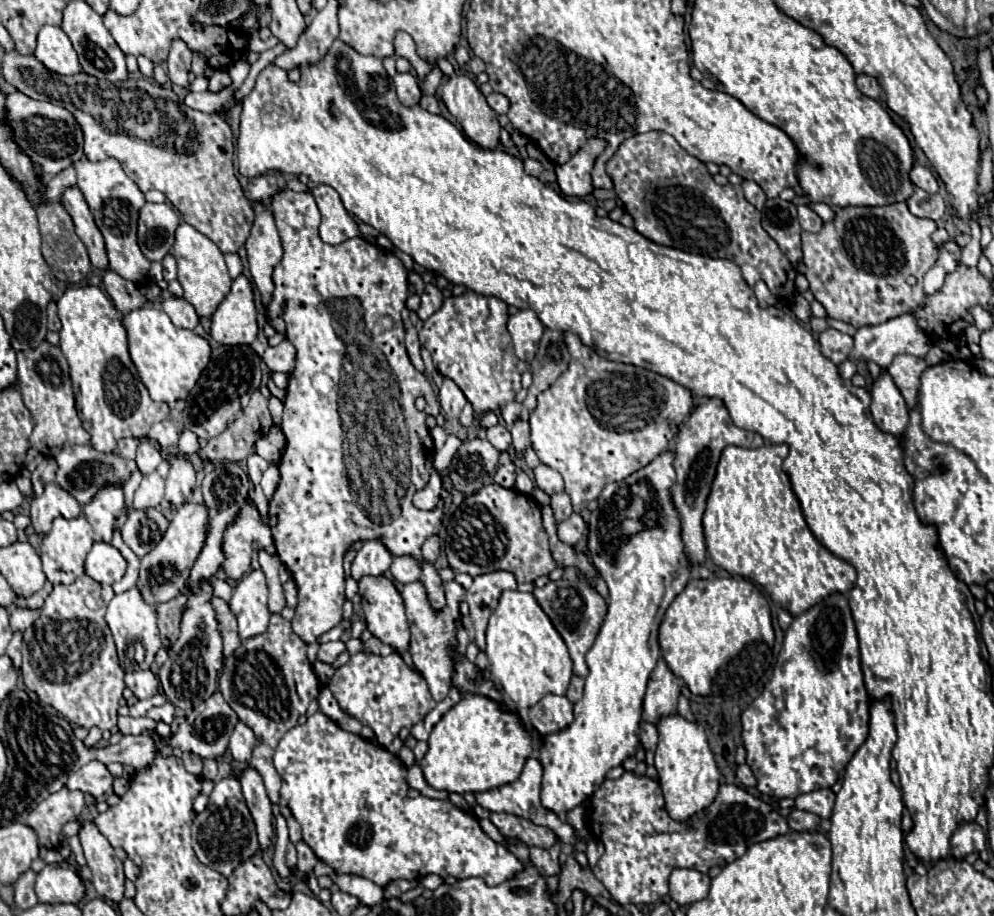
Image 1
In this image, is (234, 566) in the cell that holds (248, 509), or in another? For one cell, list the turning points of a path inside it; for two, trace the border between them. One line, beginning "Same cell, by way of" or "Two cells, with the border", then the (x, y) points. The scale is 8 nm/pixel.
Same cell, by way of (233, 543), (236, 561)

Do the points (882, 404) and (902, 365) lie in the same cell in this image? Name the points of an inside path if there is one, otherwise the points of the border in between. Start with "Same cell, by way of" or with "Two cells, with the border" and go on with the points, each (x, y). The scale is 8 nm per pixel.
Two cells, with the border (886, 370), (893, 379), (893, 382), (895, 382), (899, 392), (903, 395), (908, 411), (910, 411)

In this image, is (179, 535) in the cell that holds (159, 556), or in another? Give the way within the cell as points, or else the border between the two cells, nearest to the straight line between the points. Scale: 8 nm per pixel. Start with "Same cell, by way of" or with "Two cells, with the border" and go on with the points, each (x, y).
Same cell, by way of (183, 545)

